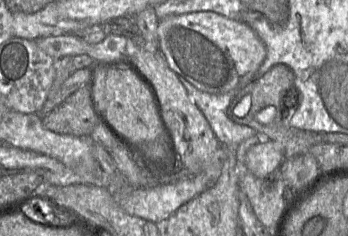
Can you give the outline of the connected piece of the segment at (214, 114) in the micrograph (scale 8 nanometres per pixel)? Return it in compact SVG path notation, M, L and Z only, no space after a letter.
M179 76L189 98L201 110L214 134L223 146L238 146L242 141L257 134L253 128L232 121L227 109L234 98L234 91L213 94L199 90Z

